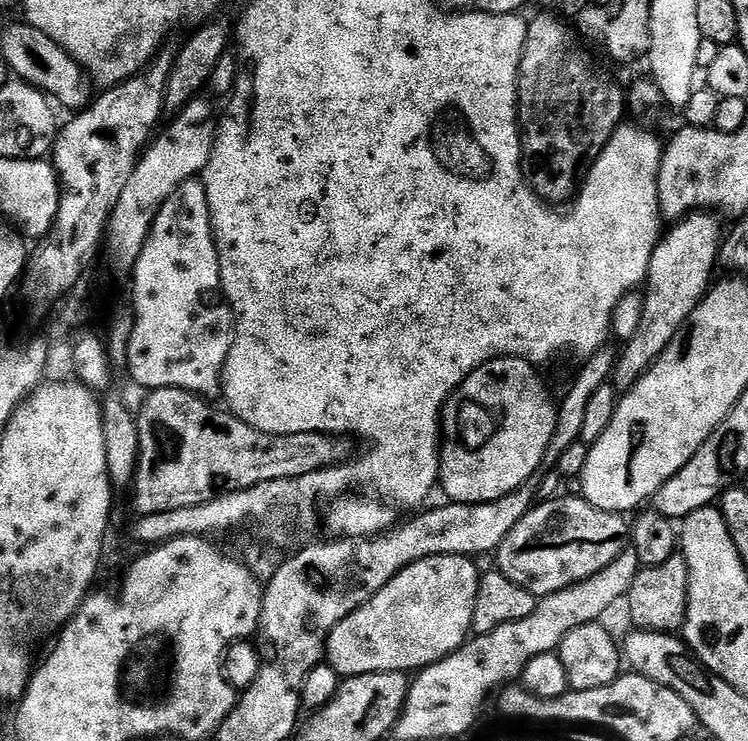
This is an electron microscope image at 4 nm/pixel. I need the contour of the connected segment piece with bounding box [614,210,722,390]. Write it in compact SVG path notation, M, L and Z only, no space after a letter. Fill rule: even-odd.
M697 210L673 223L672 229L669 232L667 229L661 235L650 258L642 326L638 326L638 334L623 345L624 353L623 350L619 353L615 363L614 384L617 389L627 390L638 383L654 361L668 349L693 310L708 295L713 283L712 271L718 268L722 247L722 232L720 236L720 224L715 219L719 220L707 211Z

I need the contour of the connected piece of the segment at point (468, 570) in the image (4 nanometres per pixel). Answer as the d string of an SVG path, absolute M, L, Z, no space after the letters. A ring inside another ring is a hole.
M427 556L406 566L370 602L334 626L326 645L327 664L341 678L375 672L412 674L437 664L469 639L480 577L474 559L467 556Z

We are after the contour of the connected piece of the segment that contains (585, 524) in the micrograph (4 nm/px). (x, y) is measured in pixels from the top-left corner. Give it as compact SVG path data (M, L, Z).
M583 498L562 499L529 509L495 551L498 571L537 598L553 596L606 570L630 548L630 524L621 513L598 510Z

